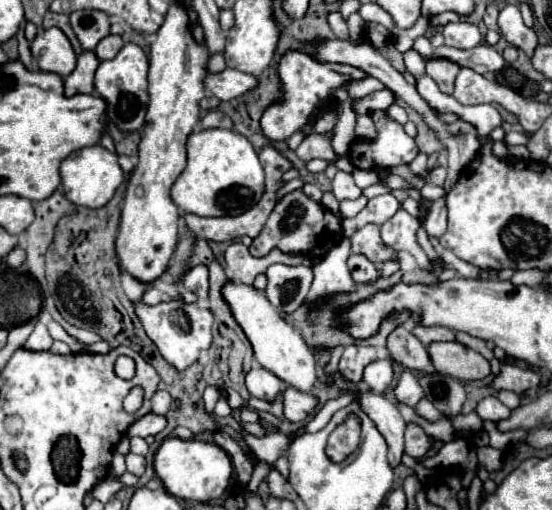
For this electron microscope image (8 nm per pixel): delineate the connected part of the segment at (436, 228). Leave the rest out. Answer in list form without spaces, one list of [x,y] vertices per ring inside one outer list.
[[[441,196],[439,200],[433,202],[423,228],[427,230],[429,236],[437,236],[437,238],[445,232],[445,228],[447,228],[447,202],[445,202],[445,196]]]

